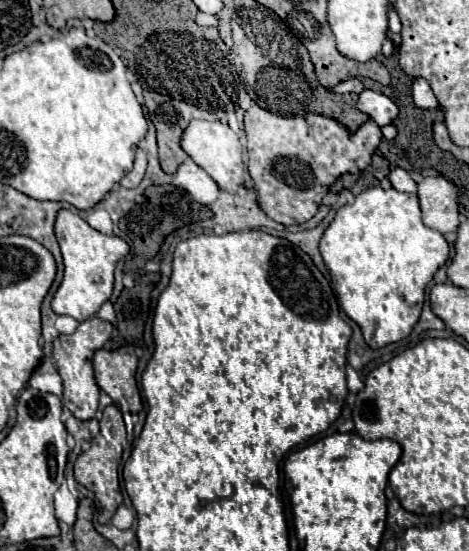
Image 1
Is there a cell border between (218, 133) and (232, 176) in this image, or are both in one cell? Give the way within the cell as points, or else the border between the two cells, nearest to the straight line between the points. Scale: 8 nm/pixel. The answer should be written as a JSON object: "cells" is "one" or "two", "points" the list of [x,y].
{"cells":"one","points":[[236,175]]}

